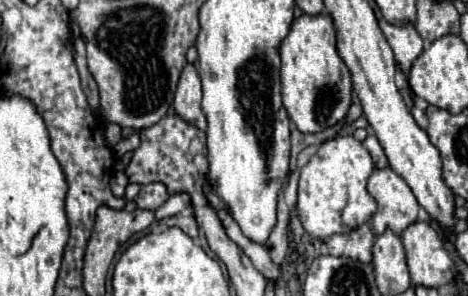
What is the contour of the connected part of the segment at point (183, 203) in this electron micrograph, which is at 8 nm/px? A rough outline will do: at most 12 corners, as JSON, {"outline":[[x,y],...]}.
{"outline":[[174,194],[154,214],[156,220],[186,210],[190,198]]}

